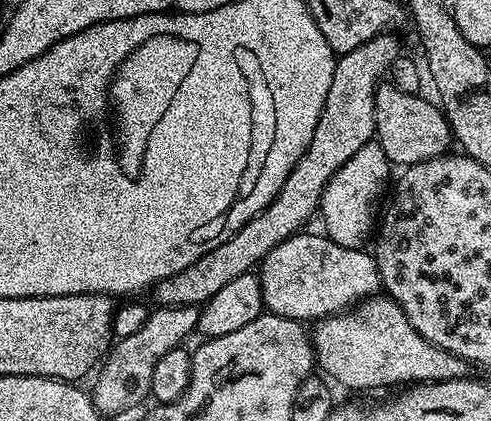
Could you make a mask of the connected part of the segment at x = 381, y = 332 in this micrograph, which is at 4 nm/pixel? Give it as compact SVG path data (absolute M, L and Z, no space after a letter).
M369 296L343 314L319 319L315 326L316 331L313 329L310 334L315 365L319 369L321 366L337 387L376 390L379 386L398 388L403 384L445 382L465 377L470 370L469 363L458 356L430 345L406 320L406 312L387 296Z

